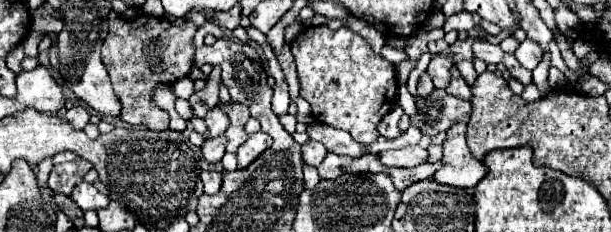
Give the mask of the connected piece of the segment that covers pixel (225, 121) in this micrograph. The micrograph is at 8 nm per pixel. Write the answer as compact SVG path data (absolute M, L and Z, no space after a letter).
M217 103L213 109L207 111L205 123L207 123L207 127L209 127L209 135L207 135L209 139L215 137L215 135L225 133L225 129L229 127L229 117L227 117L227 113L225 113L221 107L223 107L223 103Z

